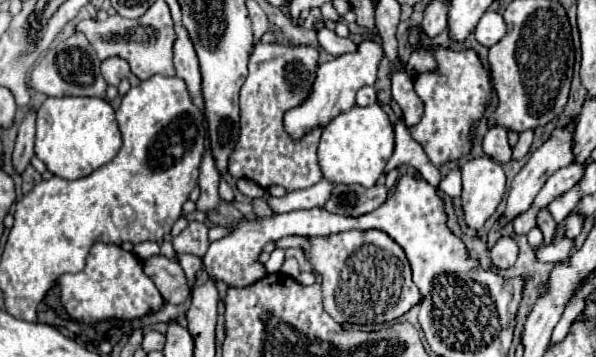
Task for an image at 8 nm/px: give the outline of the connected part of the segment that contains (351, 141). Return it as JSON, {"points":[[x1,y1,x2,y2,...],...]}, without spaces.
{"points":[[372,104,366,108,354,106,352,110,336,116,322,130,322,138,320,138,320,146,318,146,318,162,320,162,320,170,322,170,324,178,330,180,332,184,360,184,360,186,370,188,380,178,392,152,394,152,394,128,392,128,386,112,382,110,382,106,380,104]]}

